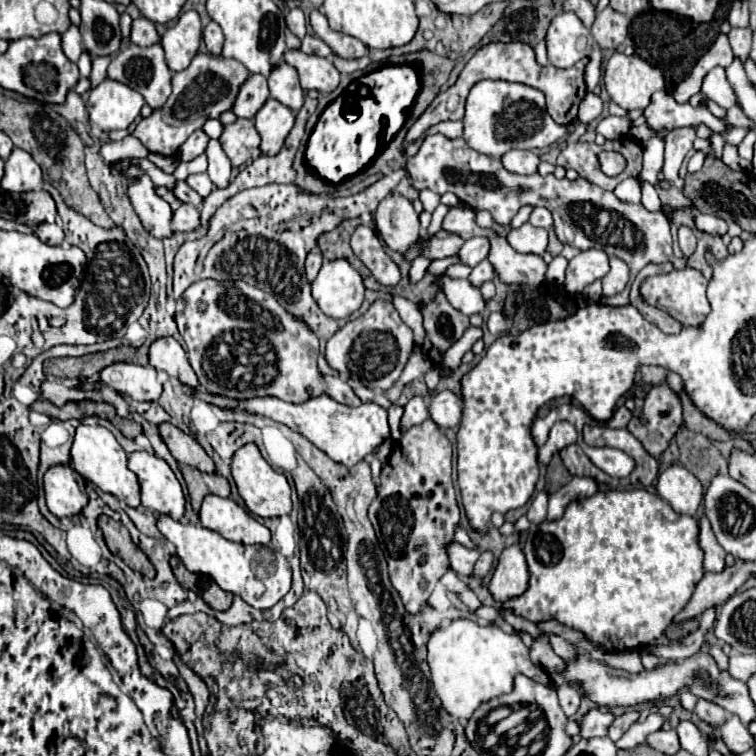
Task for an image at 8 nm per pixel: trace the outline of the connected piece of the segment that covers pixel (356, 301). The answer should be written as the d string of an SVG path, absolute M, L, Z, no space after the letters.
M333 260L323 262L317 278L311 282L311 294L327 316L349 318L361 306L365 286L347 260Z

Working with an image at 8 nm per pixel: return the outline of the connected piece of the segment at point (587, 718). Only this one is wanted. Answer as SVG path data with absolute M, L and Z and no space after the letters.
M601 708L589 710L581 720L581 738L593 738L593 736L607 736L607 728L613 722L613 714Z

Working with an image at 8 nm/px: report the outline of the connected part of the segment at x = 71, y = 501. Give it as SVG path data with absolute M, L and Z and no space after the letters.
M69 464L51 466L43 478L45 502L57 518L75 516L87 504L86 481Z

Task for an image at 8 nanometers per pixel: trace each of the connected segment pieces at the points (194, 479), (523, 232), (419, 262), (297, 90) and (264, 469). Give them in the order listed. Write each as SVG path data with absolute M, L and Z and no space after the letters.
M181 464L179 468L183 472L183 478L185 478L185 484L187 484L187 490L189 490L189 498L191 498L191 506L193 506L195 512L201 508L201 500L207 494L217 494L217 496L223 496L223 498L229 496L229 482L223 476L199 472L199 470L195 470L193 466L187 466L187 464Z
M525 222L519 228L511 228L507 234L507 242L517 250L517 252L531 252L531 254L545 254L547 248L547 230L545 228L535 228L529 222Z
M417 258L417 260L411 264L411 268L409 268L409 282L411 282L411 284L417 284L417 282L425 276L425 270L427 270L429 264L431 264L431 260L427 260L427 258Z
M281 62L269 76L269 90L271 98L281 102L283 106L291 108L293 114L297 114L305 102L305 92L299 86L297 70Z
M245 444L241 446L235 456L233 456L233 464L231 464L231 472L239 490L239 496L243 498L245 506L261 516L261 518L277 518L277 516L285 516L291 512L291 488L289 482L283 474L275 472L267 460L261 456L259 448L255 444Z

